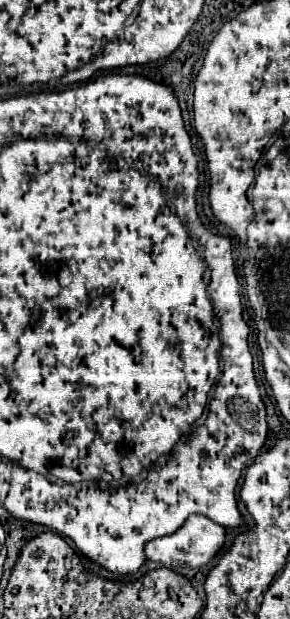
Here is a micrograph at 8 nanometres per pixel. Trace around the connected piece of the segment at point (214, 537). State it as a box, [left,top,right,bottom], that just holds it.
[146,515,226,567]

